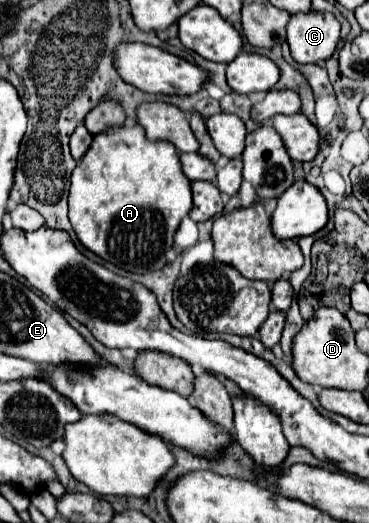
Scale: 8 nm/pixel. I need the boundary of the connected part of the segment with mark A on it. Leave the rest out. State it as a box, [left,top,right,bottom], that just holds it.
[69,124,191,274]

